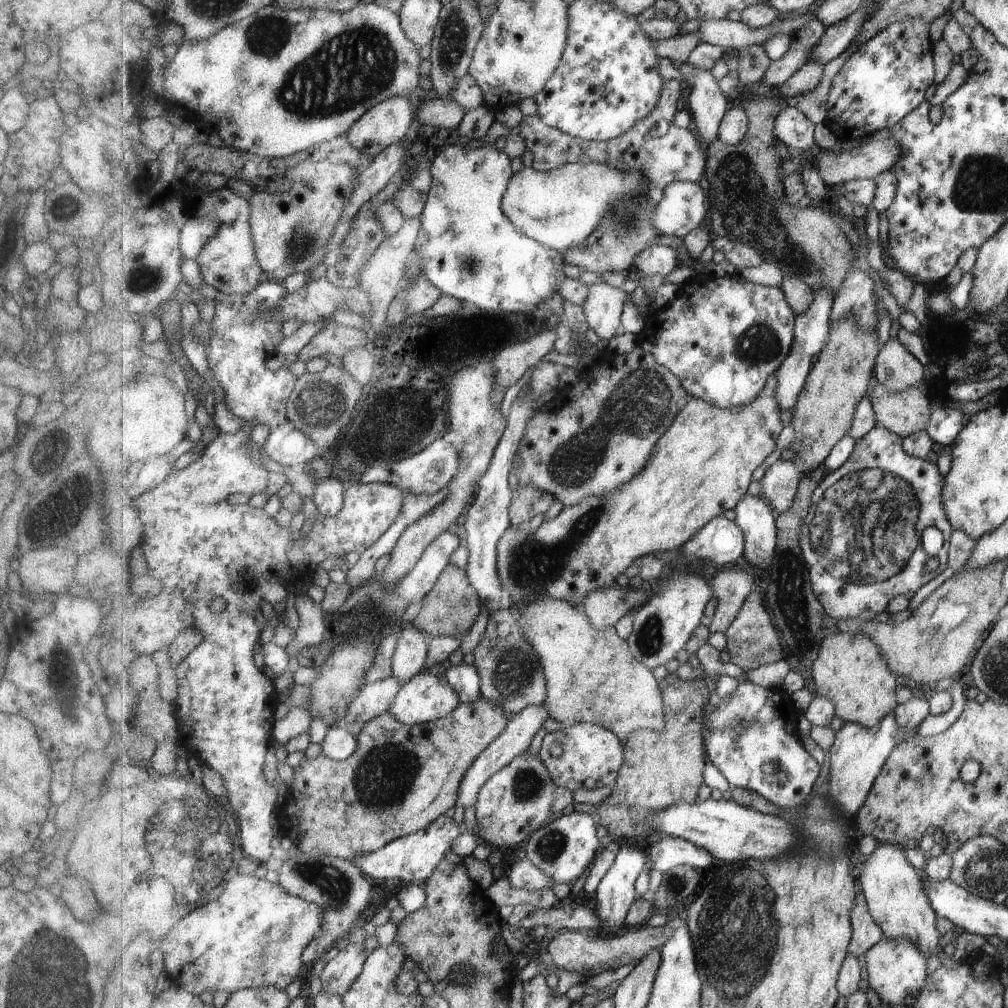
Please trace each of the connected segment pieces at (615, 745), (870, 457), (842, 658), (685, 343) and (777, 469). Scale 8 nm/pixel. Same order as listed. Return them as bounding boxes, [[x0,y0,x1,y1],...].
[[538,723,625,792],[800,424,954,620],[812,634,898,729],[638,275,798,408],[760,458,804,515]]

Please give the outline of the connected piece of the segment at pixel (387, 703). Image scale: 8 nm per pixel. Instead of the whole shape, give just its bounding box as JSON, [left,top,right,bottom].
[342,676,402,725]

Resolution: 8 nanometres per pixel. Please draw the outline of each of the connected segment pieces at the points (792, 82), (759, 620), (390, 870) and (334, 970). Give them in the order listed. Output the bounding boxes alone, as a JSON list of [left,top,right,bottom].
[[775,62,825,100],[724,590,783,671],[351,814,461,885],[319,943,367,998]]

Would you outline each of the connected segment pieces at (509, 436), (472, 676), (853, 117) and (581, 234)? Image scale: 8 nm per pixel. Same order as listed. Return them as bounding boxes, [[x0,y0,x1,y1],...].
[[463,382,533,614],[446,664,481,704],[824,18,935,142],[503,162,649,253]]

